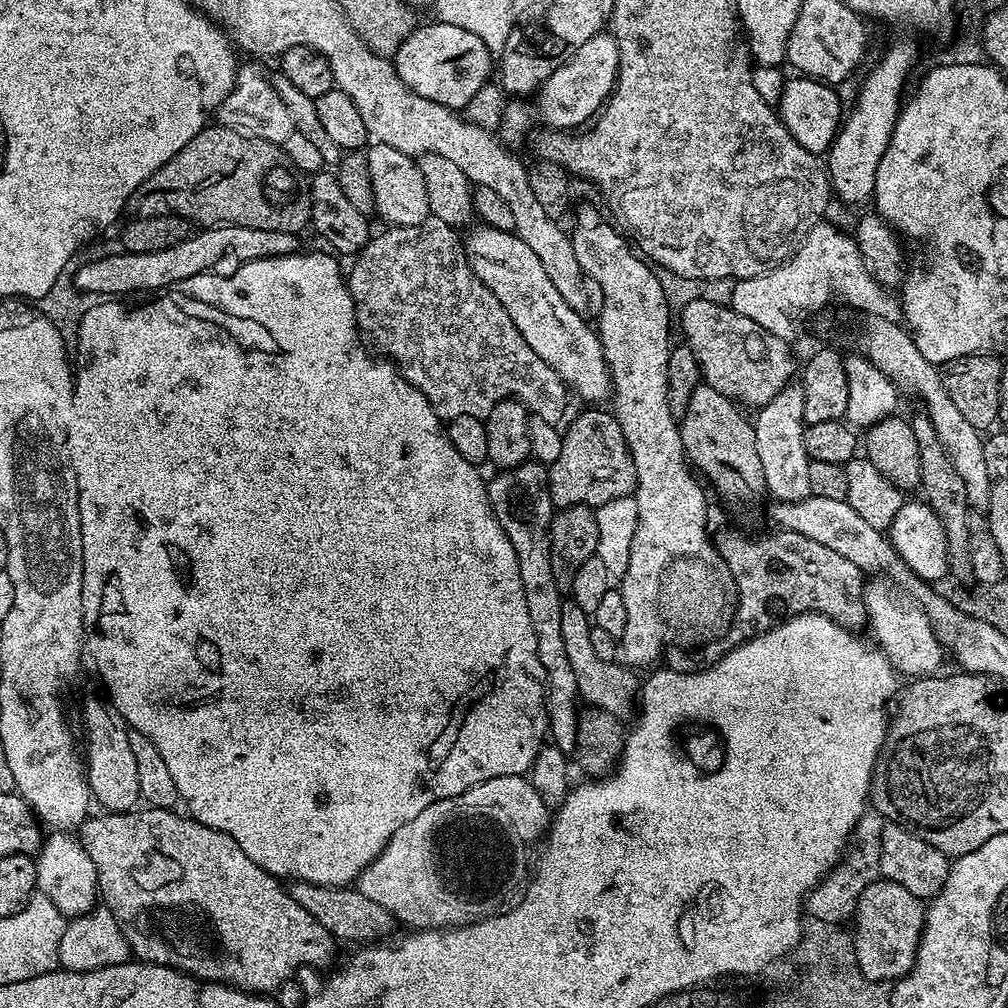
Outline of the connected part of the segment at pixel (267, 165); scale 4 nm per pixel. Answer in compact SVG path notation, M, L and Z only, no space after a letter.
M206 126L197 136L190 138L190 142L186 142L186 146L182 146L182 150L178 150L178 154L174 154L174 158L170 158L170 162L166 162L166 166L154 170L154 174L150 174L150 178L146 178L146 182L142 182L142 186L138 186L138 190L134 190L134 194L128 199L127 211L136 216L181 216L191 220L193 225L199 226L201 229L221 228L222 226L254 226L254 230L286 230L299 233L300 228L307 229L309 227L312 219L312 199L308 193L309 187L309 181L292 167L290 158L281 145L266 142L262 138L243 136L229 128Z

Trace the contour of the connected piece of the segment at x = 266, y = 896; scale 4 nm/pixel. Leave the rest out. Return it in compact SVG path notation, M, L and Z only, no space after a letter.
M144 806L130 812L93 815L78 828L80 845L94 864L99 899L114 914L132 956L146 964L161 964L197 980L226 984L249 994L272 994L307 964L326 967L338 947L326 926L302 910L291 891L255 864L234 838L178 813L171 808Z

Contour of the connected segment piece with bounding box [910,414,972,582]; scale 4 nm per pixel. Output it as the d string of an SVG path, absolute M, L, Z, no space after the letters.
M923 414L911 417L910 423L914 430L914 438L918 438L918 462L922 462L919 491L923 499L932 507L934 514L938 514L938 522L946 530L946 550L948 551L948 570L951 579L972 580L970 566L970 526L968 525L968 499L966 498L966 482L954 470L954 462L946 454L942 442L938 440L938 433L934 430L934 422Z

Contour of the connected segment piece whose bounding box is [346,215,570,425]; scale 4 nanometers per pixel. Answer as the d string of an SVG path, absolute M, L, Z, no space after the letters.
M429 215L418 226L388 226L383 230L381 236L373 235L367 246L355 253L352 273L346 276L348 293L356 311L357 329L367 339L368 336L372 339L371 347L385 352L380 354L428 399L441 421L458 418L458 414L486 418L498 402L513 396L532 416L559 425L569 415L568 385L558 378L553 368L542 362L542 358L538 358L538 354L534 354L534 350L530 350L526 338L518 334L518 326L510 322L506 306L502 306L474 274L461 237L456 237L457 229Z

